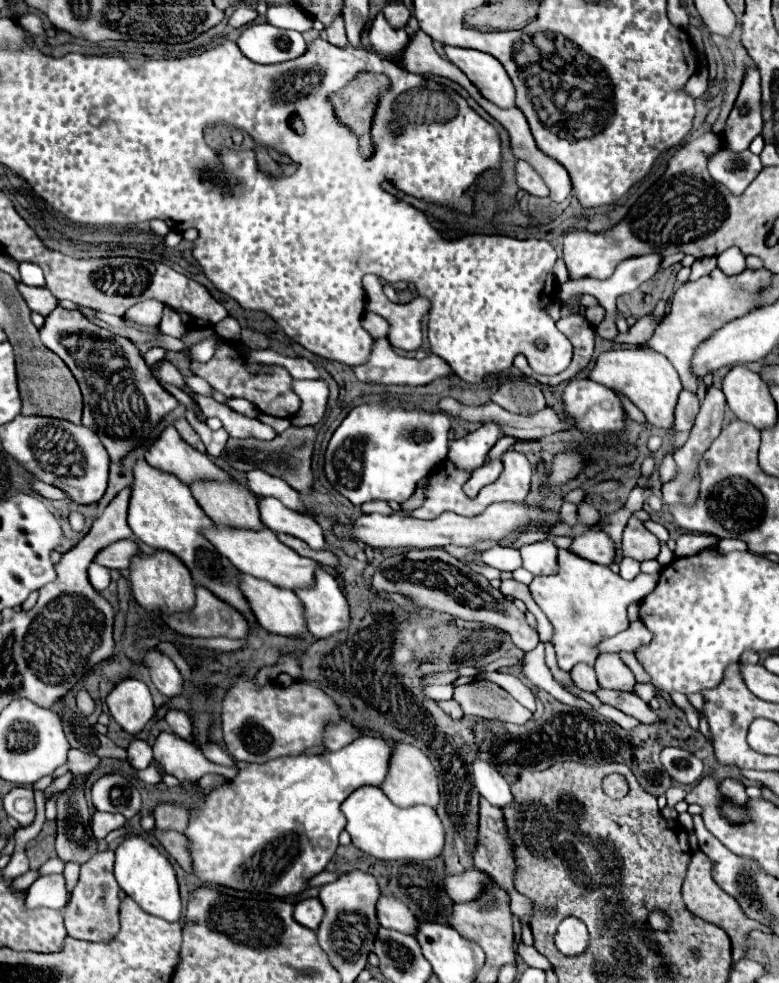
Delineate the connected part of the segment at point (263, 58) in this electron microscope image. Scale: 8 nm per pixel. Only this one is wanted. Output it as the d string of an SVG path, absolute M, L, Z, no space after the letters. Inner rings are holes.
M266 22L248 26L238 38L238 48L256 64L280 64L300 58L308 44L300 32L282 30Z

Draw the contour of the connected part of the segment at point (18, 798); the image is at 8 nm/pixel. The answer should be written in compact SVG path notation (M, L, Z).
M16 786L4 796L4 808L8 816L16 818L20 826L28 826L34 820L34 794L30 786Z

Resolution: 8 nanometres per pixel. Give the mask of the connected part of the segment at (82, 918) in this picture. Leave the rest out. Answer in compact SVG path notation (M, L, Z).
M112 850L98 852L96 856L92 856L92 860L88 860L88 864L82 866L80 880L72 892L68 908L64 910L64 924L66 924L68 936L78 940L108 944L120 930L118 892L120 892L120 886L114 878L114 852Z

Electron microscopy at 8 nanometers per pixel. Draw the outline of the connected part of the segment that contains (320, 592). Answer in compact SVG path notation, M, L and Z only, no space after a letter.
M320 570L316 572L316 588L296 592L306 608L308 630L316 638L328 638L338 632L344 632L350 622L350 606L340 590L334 576Z

